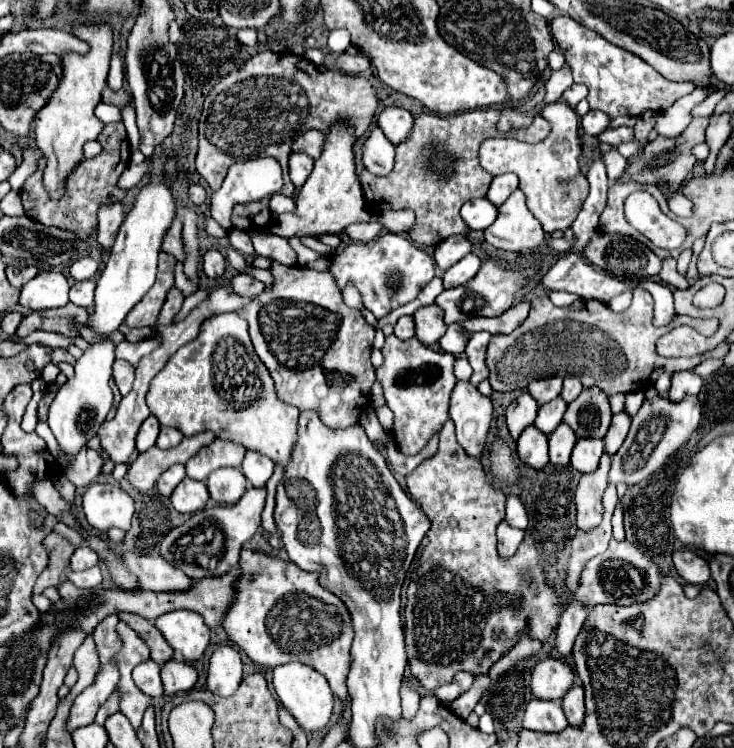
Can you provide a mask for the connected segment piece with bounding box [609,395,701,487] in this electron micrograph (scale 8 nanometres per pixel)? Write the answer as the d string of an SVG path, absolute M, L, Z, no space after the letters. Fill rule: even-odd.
M659 395L653 397L651 401L645 399L631 423L631 431L625 443L613 455L609 481L613 485L625 483L627 487L633 487L635 483L647 479L651 473L655 473L659 467L665 465L667 457L671 457L683 443L689 441L691 433L699 425L699 419L701 419L701 407L697 405L697 397L685 397L681 403L671 403L667 397Z

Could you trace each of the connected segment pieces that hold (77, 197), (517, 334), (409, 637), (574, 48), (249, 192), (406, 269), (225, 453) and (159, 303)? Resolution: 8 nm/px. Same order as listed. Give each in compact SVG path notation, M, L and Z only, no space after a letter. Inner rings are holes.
M119 121L119 123L105 125L103 131L99 133L97 141L101 143L103 151L97 157L93 157L93 163L83 161L71 171L71 177L67 177L67 193L63 193L63 197L59 201L51 201L51 197L47 197L47 189L43 185L45 163L37 163L37 171L25 181L25 185L21 189L21 195L23 195L21 199L23 199L27 217L31 217L47 227L71 229L81 239L85 239L97 225L97 209L103 203L115 203L125 197L125 191L117 189L117 179L127 169L129 157L131 157L131 149L129 149L129 141L127 141L123 123Z
M645 289L633 291L633 303L623 313L613 313L599 301L577 301L571 307L555 307L549 297L535 297L525 323L511 335L493 335L487 347L489 383L493 391L525 389L531 381L543 377L575 375L583 387L597 385L607 395L647 391L665 371L693 369L705 355L665 359L657 355L657 339L680 325L695 324L695 319L677 315L665 327L653 325L653 299Z
M451 419L441 429L437 453L431 459L425 459L407 477L407 489L431 519L431 529L427 531L429 543L421 551L417 567L411 573L405 607L407 661L411 665L413 677L421 683L421 687L433 691L441 685L447 685L457 671L469 671L473 675L489 671L489 667L515 645L519 635L533 635L533 607L543 607L539 617L539 641L547 639L557 625L561 609L567 603L563 603L563 597L557 597L547 587L545 573L537 563L537 549L531 533L525 533L525 541L519 545L517 555L513 555L509 561L497 555L495 529L505 517L505 495L493 489L491 475L483 471L483 465L463 453L463 447L455 439L455 427ZM521 569L531 571L531 583L521 579Z
M569 15L555 17L551 21L551 33L553 33L557 45L561 47L567 65L571 67L573 81L587 85L589 107L607 113L611 119L621 117L621 115L639 117L645 111L661 113L661 111L669 109L679 97L683 97L695 89L695 85L691 85L689 81L683 81L683 83L667 81L651 65L647 65L641 57L605 41L599 33L583 27Z
M251 155L245 157L241 161L236 161L235 165L231 165L223 187L219 191L215 191L209 199L209 209L211 209L211 217L223 227L223 229L231 229L231 209L235 203L249 203L249 201L259 201L267 195L279 193L283 187L283 173L281 173L281 165L277 159L273 157L260 157Z
M383 233L367 245L357 243L351 245L345 255L343 251L335 255L331 273L335 275L339 289L343 289L343 283L353 281L361 293L363 305L381 319L389 311L413 301L419 295L419 291L435 277L435 261L427 251L415 247L407 237Z
M215 439L207 447L203 447L191 461L187 461L187 475L197 481L205 481L219 467L239 467L245 457L243 445L235 445L235 441Z
M161 253L159 255L159 277L155 285L149 289L149 293L143 297L143 301L135 305L131 313L127 315L125 319L127 327L151 327L157 323L159 311L165 303L165 295L173 287L173 267L175 267L175 257Z

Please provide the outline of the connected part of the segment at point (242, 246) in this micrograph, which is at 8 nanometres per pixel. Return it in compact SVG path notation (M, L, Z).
M231 229L231 231L229 231L229 243L231 243L237 251L241 251L243 255L251 255L251 257L255 257L253 245L249 243L249 237L247 237L247 233L245 233L245 231Z

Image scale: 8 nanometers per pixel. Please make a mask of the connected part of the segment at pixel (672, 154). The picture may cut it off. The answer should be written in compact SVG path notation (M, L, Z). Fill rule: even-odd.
M693 119L689 123L689 127L677 137L677 139L665 139L665 137L655 137L651 143L647 143L647 147L643 149L643 155L637 157L633 163L627 165L625 173L623 173L623 181L637 181L641 185L649 183L649 185L657 185L661 187L661 181L667 183L669 191L675 193L681 189L681 183L683 179L691 173L693 165L695 165L695 157L691 153L691 149L697 145L697 143L703 143L705 141L705 129L709 125L709 119Z

